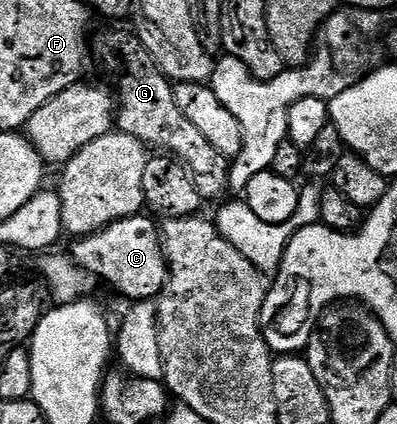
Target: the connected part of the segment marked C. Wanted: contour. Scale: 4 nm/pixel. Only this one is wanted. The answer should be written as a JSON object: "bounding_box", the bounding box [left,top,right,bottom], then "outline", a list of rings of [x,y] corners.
{"bounding_box":[72,214,168,302],"outline":[[[146,214],[129,216],[120,222],[112,222],[104,230],[100,230],[91,236],[83,236],[73,241],[72,255],[82,268],[88,269],[102,283],[111,284],[122,296],[127,296],[127,301],[137,302],[140,300],[153,301],[166,287],[168,279],[168,265],[166,253],[162,250],[162,237],[159,225],[149,220]]]}

